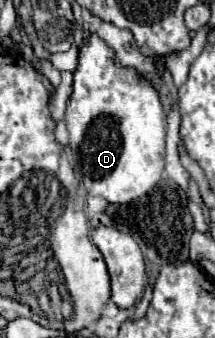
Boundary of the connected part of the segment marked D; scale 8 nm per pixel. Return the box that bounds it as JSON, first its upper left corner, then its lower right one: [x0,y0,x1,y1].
[66,35,166,205]

